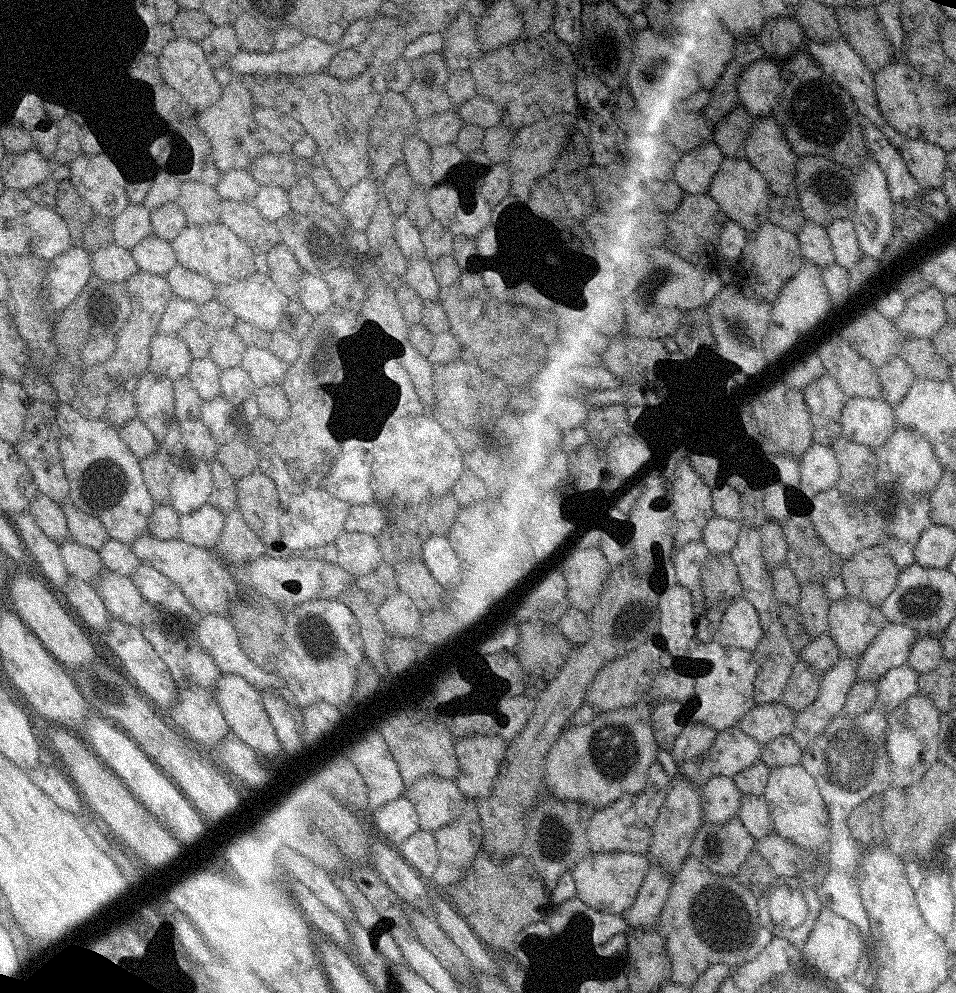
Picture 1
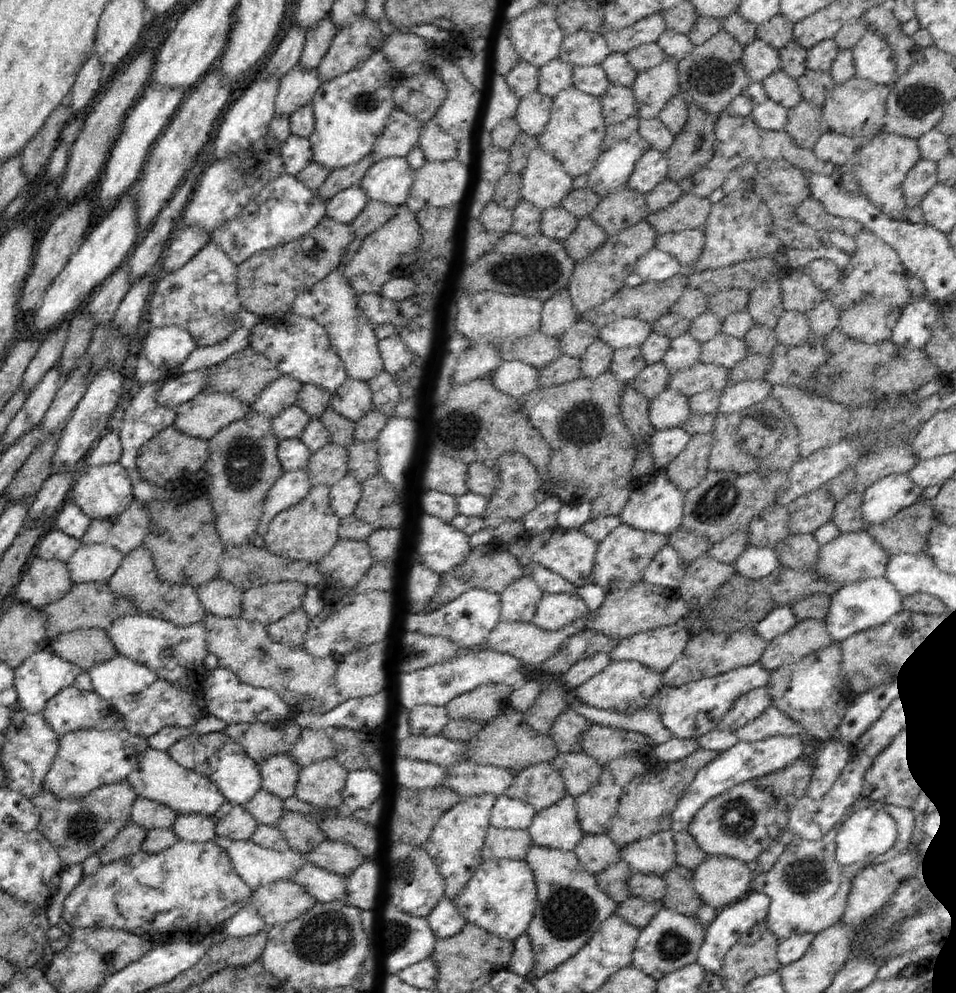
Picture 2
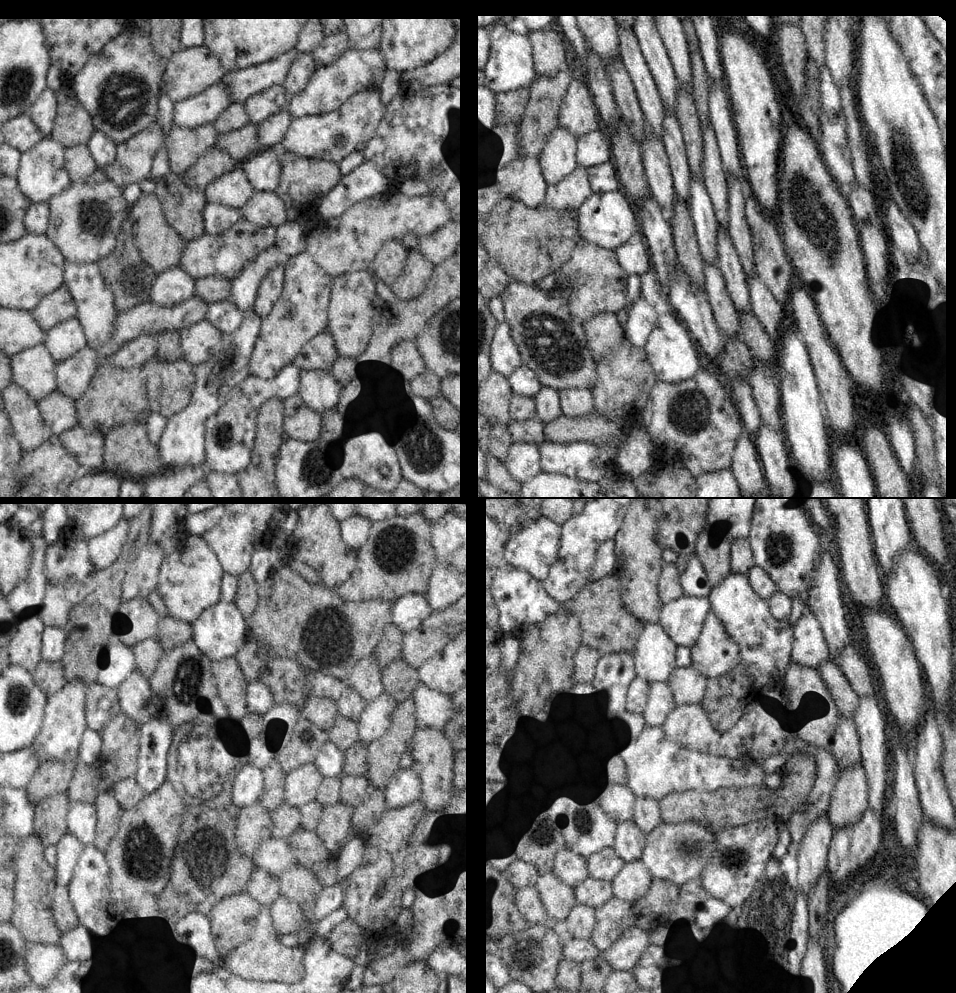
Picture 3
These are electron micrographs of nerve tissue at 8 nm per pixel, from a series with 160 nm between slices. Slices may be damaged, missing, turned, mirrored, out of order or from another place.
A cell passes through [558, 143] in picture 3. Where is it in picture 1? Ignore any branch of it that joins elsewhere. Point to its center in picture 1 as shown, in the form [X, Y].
[437, 799]

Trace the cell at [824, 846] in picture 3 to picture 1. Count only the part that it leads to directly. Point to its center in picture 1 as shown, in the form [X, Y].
[7, 410]

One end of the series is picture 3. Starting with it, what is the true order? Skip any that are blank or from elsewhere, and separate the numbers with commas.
3, 2, 1

